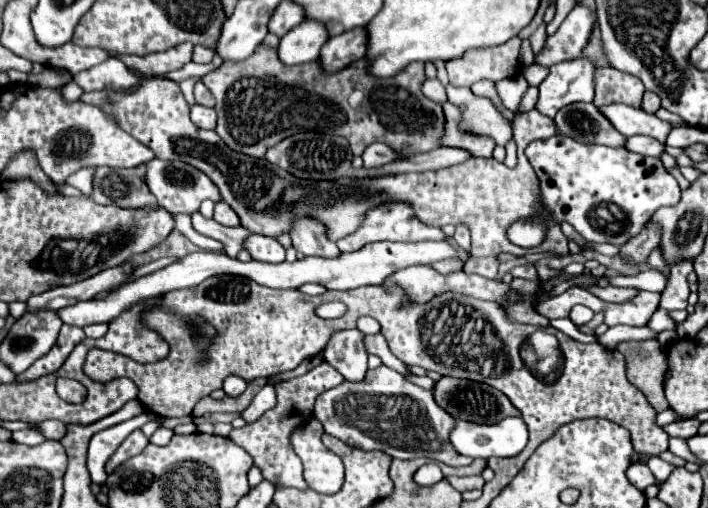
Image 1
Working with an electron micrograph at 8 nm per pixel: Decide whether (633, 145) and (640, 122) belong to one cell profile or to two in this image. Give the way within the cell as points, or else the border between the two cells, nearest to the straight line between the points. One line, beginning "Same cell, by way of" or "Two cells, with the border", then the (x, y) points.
Two cells, with the border (627, 138), (636, 135), (645, 135), (648, 137), (653, 137), (654, 139), (657, 139), (658, 141), (661, 141), (663, 144), (665, 144)

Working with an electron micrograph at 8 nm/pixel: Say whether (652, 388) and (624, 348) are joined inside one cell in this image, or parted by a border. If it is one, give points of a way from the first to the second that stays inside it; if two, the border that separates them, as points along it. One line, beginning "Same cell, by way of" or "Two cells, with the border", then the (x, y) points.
Same cell, by way of (640, 367)

